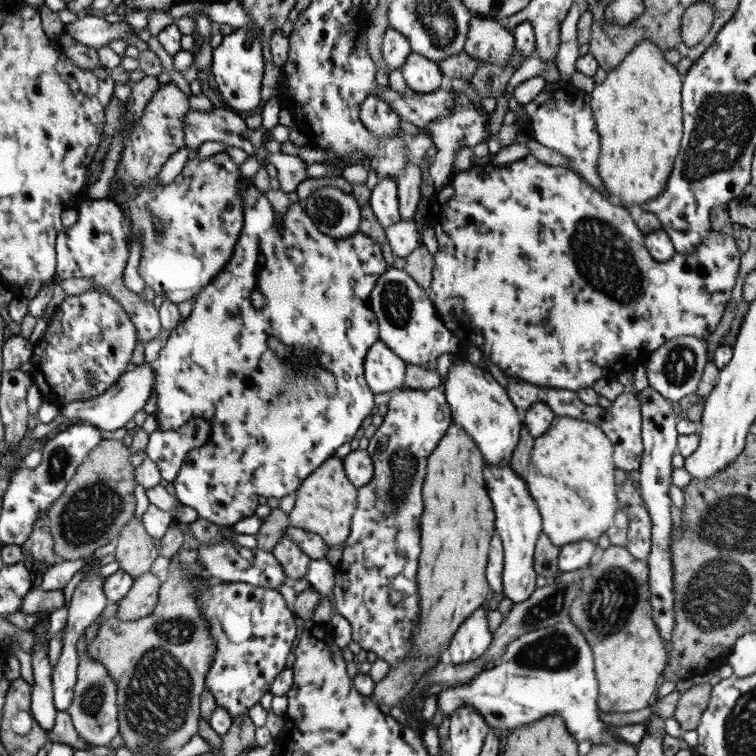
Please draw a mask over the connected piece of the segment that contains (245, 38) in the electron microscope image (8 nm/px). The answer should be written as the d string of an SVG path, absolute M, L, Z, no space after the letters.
M249 26L234 28L221 43L209 52L209 72L214 75L220 94L235 110L250 112L260 106L262 100L262 76L264 76L265 60L262 46L258 38L252 34Z

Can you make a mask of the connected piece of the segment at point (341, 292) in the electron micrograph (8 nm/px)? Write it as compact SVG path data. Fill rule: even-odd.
M245 178L238 180L238 187L243 196L244 226L238 236L232 258L226 263L222 272L218 273L213 281L197 294L190 315L170 330L170 335L165 346L159 351L155 364L158 409L154 415L158 422L158 430L178 431L194 419L206 421L211 427L207 443L186 453L181 470L171 483L176 490L176 498L181 504L194 508L199 518L204 518L220 527L231 527L240 519L254 515L259 505L258 496L266 498L273 496L280 500L283 496L296 492L300 484L309 478L318 466L329 460L340 446L350 443L358 434L364 420L375 413L375 394L370 390L364 374L366 354L370 346L379 340L378 321L376 321L369 299L378 277L388 270L382 246L374 242L370 236L362 232L342 240L326 236L313 224L302 203L292 202L288 206L288 212L282 218L282 230L280 230L280 222L268 198L258 191L254 184L246 182ZM252 290L258 290L264 296L262 308L252 306L252 300L250 300Z

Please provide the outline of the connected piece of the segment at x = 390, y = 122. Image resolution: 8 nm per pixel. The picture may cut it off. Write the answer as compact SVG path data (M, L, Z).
M375 94L364 99L360 105L359 117L366 129L378 137L394 137L402 131L398 112Z

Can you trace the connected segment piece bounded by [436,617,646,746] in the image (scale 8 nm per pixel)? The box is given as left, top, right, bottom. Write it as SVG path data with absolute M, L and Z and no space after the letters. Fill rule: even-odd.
M570 617L523 634L510 642L507 648L492 669L484 669L467 684L445 687L437 694L436 706L444 718L452 716L462 706L470 706L484 716L489 728L512 731L556 714L578 743L586 740L589 746L598 746L620 740L638 746L642 741L646 724L635 723L610 729L611 724L600 719L592 647Z

